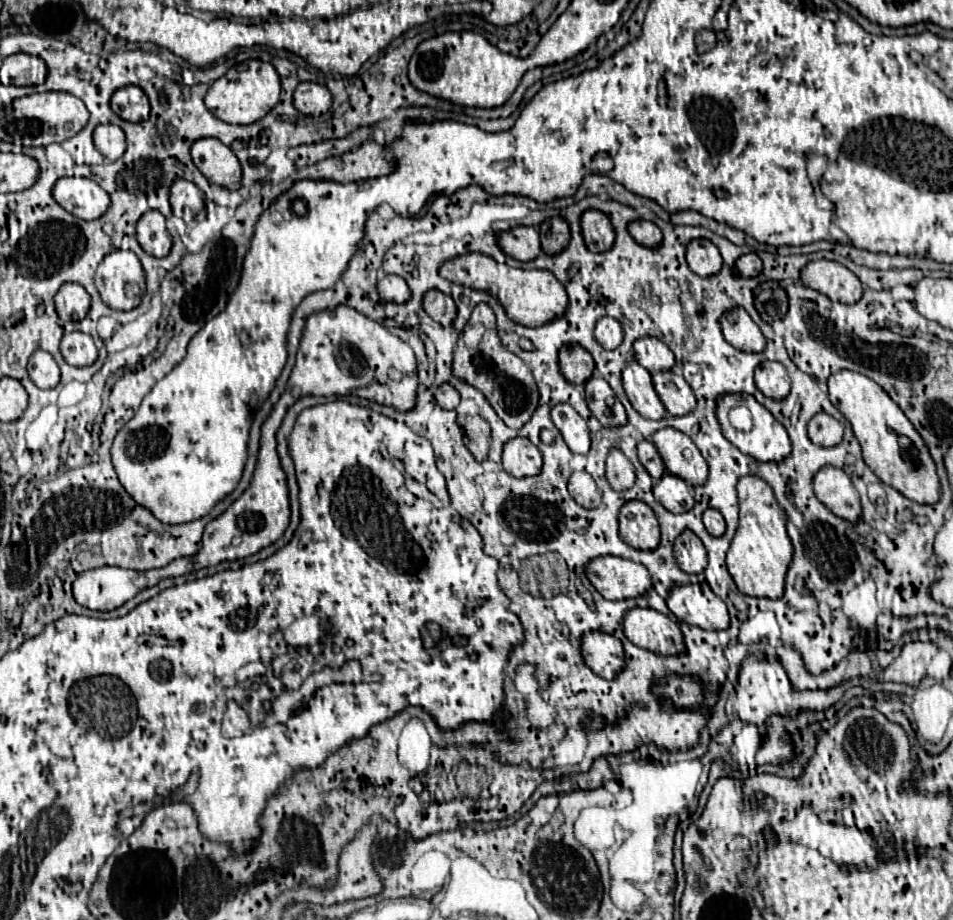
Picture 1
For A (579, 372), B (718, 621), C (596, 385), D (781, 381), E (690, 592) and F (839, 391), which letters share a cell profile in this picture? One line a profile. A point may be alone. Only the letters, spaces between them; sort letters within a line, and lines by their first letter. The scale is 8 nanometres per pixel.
A
B E
C
D
F

